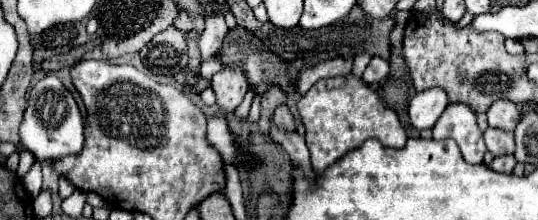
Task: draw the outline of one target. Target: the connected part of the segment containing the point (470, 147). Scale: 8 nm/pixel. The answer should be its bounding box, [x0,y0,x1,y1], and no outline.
[432,103,486,163]

